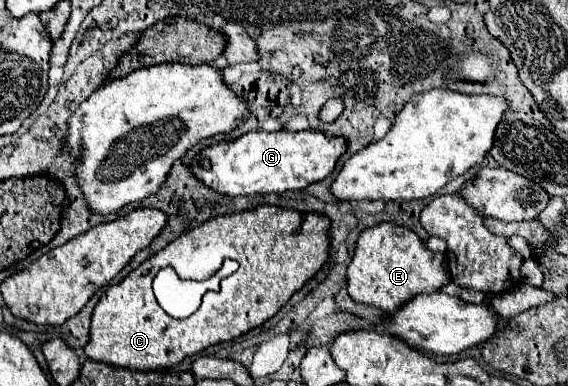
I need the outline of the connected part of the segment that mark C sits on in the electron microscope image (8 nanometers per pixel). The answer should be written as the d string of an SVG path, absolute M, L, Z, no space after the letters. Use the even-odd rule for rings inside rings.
M257 206L247 212L229 214L229 216L217 216L207 220L203 226L197 226L189 230L187 234L179 236L171 244L167 244L161 252L147 258L139 268L135 268L123 282L109 286L93 312L91 318L91 334L89 342L83 348L83 354L87 360L99 360L103 364L111 364L115 368L127 368L127 370L165 370L173 368L179 362L183 362L191 354L199 354L211 344L233 340L245 332L249 332L255 326L261 326L265 320L269 320L301 286L311 280L321 268L323 262L327 262L327 248L329 248L329 236L327 236L327 218L319 214L307 214L305 218L299 212L277 208L277 206ZM225 258L233 258L239 262L239 270L231 274L229 278L221 280L219 292L207 292L203 296L201 306L197 312L193 312L189 318L177 320L167 316L167 312L157 304L151 282L155 274L167 266L171 266L179 278L185 280L205 280L213 276Z

